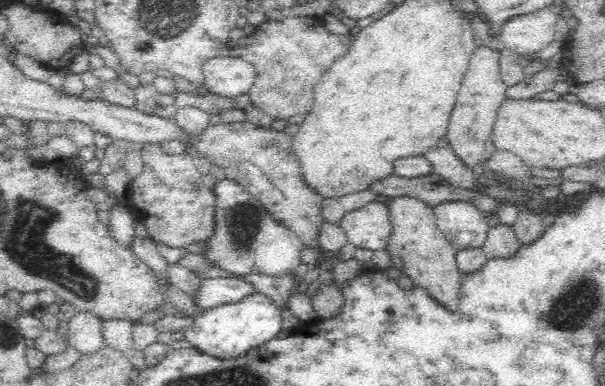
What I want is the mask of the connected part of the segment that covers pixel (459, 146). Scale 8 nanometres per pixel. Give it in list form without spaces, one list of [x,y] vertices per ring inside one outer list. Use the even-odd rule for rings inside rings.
[[[475,45],[449,117],[445,136],[453,151],[469,165],[475,166],[487,155],[484,145],[492,137],[499,108],[504,104],[508,85],[502,80],[501,58],[502,51],[499,47],[495,49],[489,45]]]

